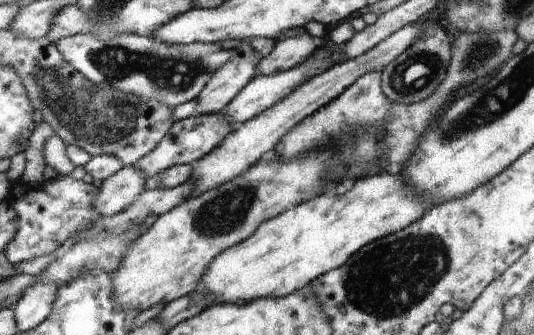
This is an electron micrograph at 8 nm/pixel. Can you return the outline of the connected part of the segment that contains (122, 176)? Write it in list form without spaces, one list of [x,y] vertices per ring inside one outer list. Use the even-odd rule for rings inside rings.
[[[123,167],[108,179],[99,189],[94,209],[98,215],[112,216],[128,209],[146,189],[146,177],[138,167]]]

